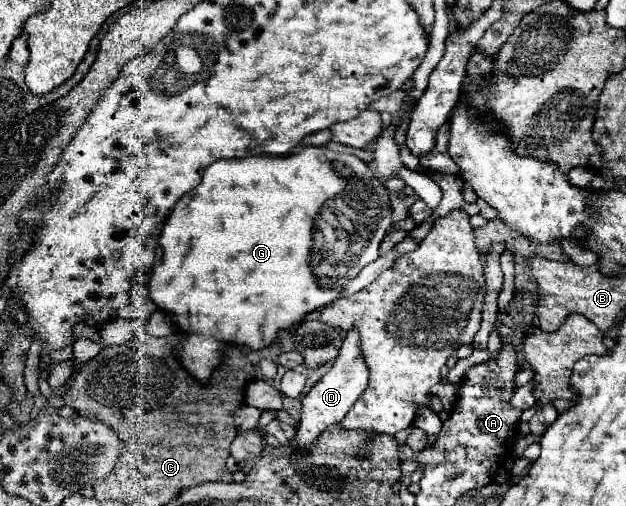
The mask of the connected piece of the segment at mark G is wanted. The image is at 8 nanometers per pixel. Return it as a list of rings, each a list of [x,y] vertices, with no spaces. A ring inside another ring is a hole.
[[[306,147],[298,155],[284,155],[284,157],[272,157],[272,155],[258,155],[258,157],[244,157],[244,159],[222,159],[212,163],[204,173],[198,187],[194,187],[188,195],[184,195],[168,215],[164,229],[160,233],[158,245],[162,251],[162,261],[154,264],[152,268],[152,279],[148,283],[150,287],[150,299],[164,311],[174,313],[174,321],[184,331],[186,340],[176,345],[176,357],[180,357],[182,365],[188,367],[192,375],[196,375],[200,381],[206,381],[212,369],[220,363],[220,343],[236,343],[236,345],[248,345],[252,349],[262,349],[276,341],[276,333],[280,329],[296,327],[306,313],[324,307],[332,299],[336,299],[336,291],[320,291],[316,287],[316,279],[312,279],[312,271],[326,271],[324,267],[342,267],[342,271],[362,271],[368,263],[372,263],[378,257],[378,245],[384,239],[392,225],[392,209],[390,209],[390,197],[370,167],[360,161],[356,155],[346,153],[332,153],[324,147]]]

